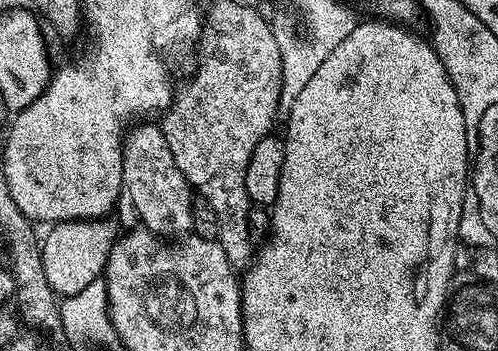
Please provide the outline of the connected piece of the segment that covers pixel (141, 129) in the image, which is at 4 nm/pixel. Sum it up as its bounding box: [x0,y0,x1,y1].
[122,121,194,237]

